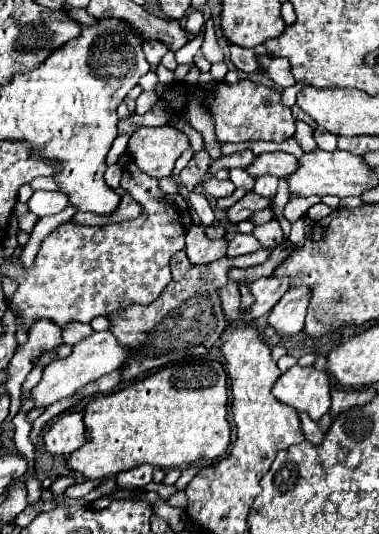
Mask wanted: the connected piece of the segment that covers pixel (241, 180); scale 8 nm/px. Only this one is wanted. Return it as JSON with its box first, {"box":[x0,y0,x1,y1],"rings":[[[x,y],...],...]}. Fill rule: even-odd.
{"box":[229,169,255,192],"rings":[[[230,169],[229,178],[237,188],[244,188],[247,192],[253,191],[255,179],[252,178],[244,169]]]}

